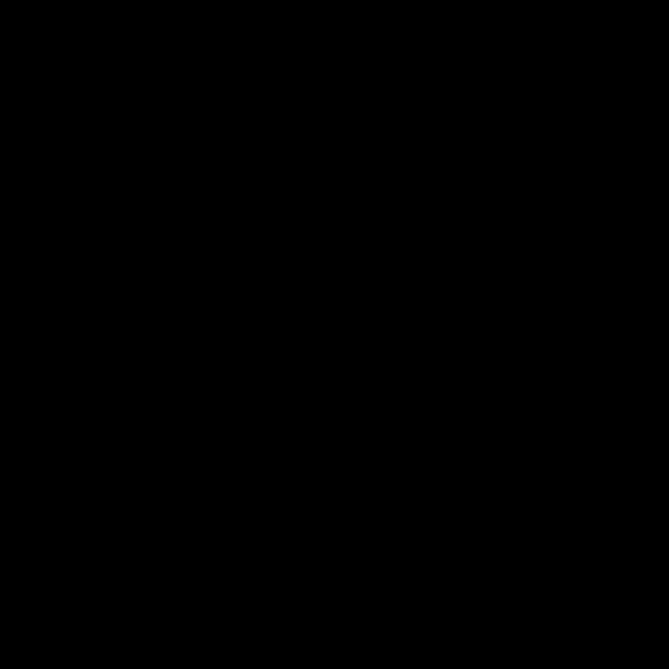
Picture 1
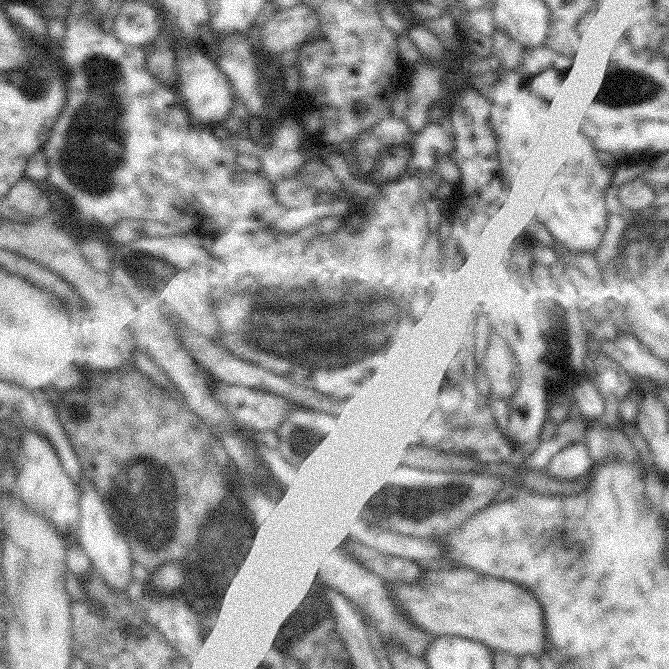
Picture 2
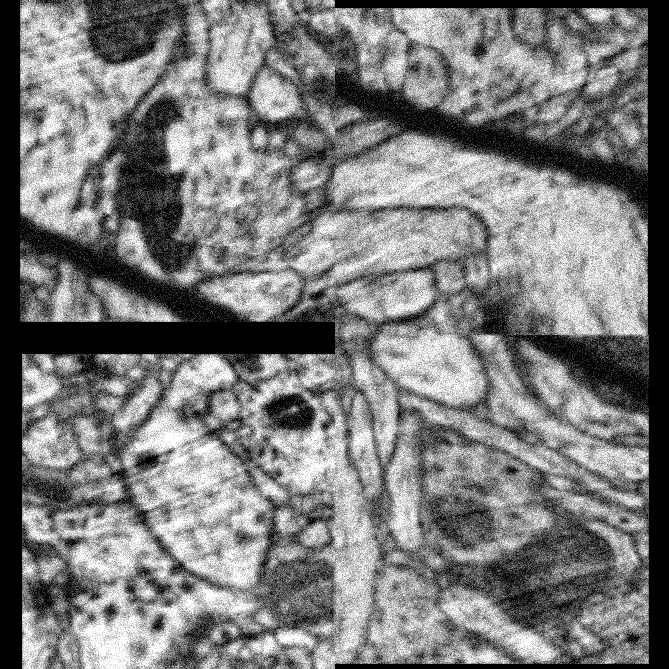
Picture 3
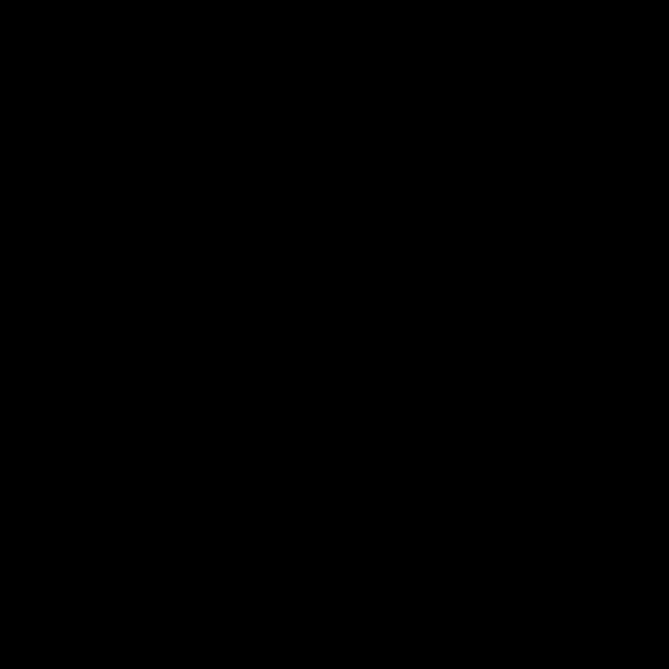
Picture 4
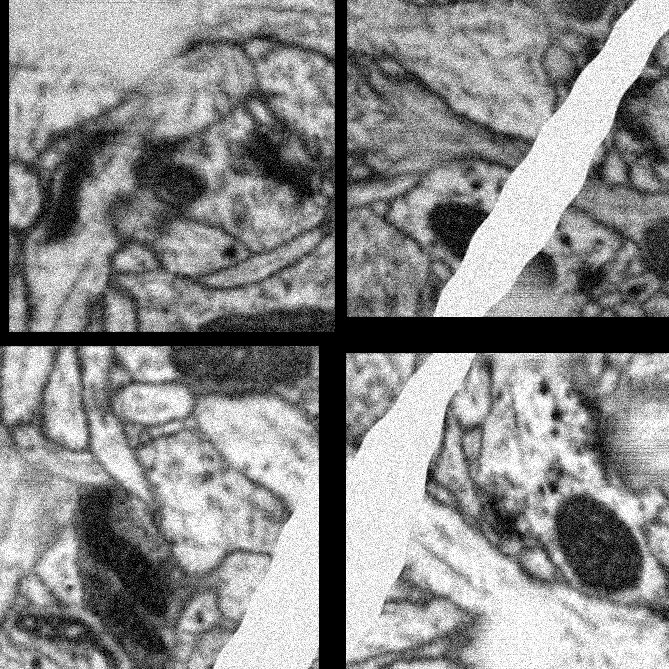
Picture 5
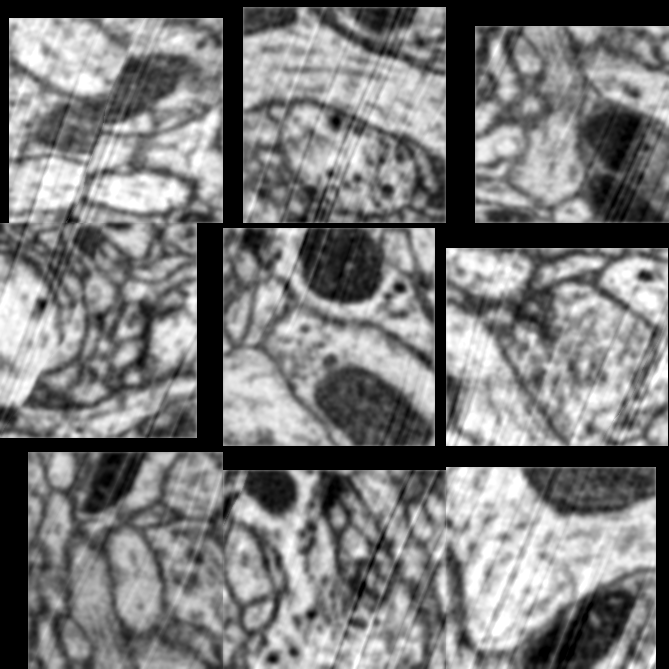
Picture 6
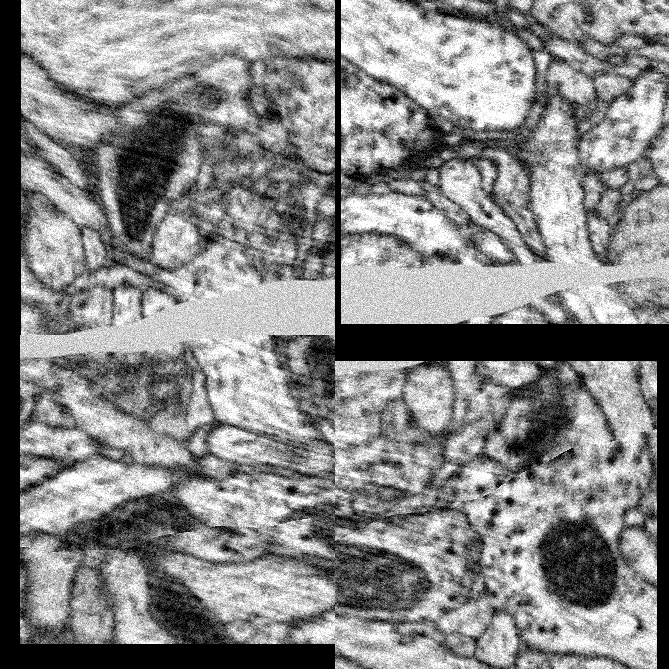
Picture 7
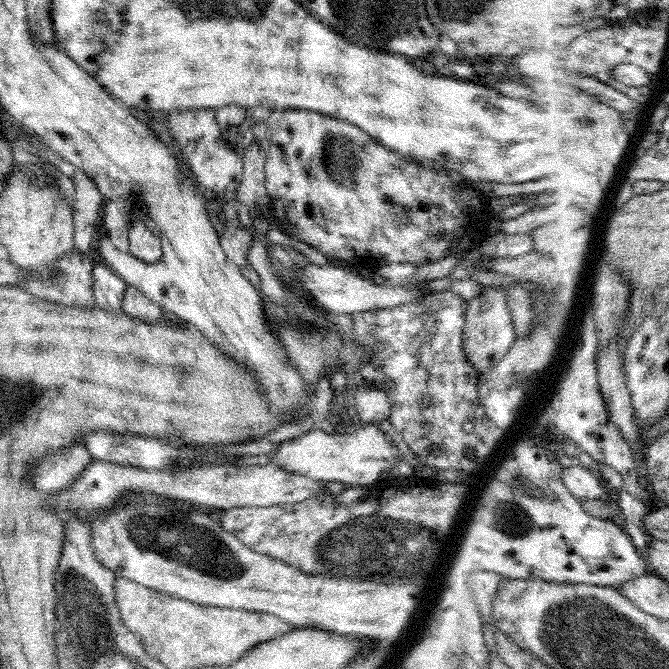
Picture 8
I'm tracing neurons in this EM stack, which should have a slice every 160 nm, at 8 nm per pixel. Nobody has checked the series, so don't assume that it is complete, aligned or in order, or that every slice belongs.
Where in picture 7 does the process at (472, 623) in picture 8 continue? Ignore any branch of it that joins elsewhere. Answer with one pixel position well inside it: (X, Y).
(500, 646)

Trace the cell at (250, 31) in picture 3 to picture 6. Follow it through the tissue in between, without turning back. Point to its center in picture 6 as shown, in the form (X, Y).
(560, 668)

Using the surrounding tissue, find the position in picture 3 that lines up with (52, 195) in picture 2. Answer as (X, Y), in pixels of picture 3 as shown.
(130, 240)

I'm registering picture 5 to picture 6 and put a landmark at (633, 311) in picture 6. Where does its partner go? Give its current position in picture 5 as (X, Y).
(399, 240)

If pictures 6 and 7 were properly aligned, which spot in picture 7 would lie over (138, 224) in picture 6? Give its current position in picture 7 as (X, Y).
(598, 2)

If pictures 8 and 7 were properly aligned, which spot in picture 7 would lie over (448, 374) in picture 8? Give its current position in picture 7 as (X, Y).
(399, 418)

